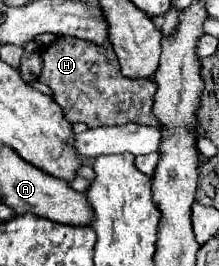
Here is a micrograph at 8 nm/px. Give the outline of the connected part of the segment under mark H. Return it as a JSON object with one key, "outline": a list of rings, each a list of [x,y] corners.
{"outline":[[[59,36],[57,42],[41,50],[41,60],[43,68],[39,80],[51,88],[53,100],[63,108],[69,122],[85,122],[89,128],[129,122],[159,126],[159,120],[151,112],[155,82],[121,76],[119,60],[109,42],[97,46],[79,38]]]}

